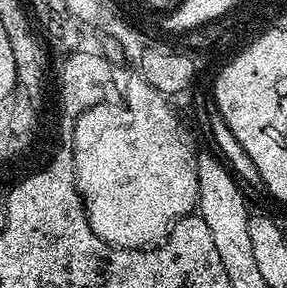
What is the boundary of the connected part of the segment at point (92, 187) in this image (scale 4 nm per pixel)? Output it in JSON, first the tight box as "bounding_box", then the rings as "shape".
{"bounding_box":[74,76,198,249],"shape":[[[141,76],[132,77],[124,85],[124,103],[100,103],[75,119],[74,175],[89,224],[98,237],[114,247],[149,249],[169,235],[177,220],[197,208],[198,164],[195,152],[190,152],[190,143],[182,132],[182,123],[170,108],[171,100],[152,89]]]}

